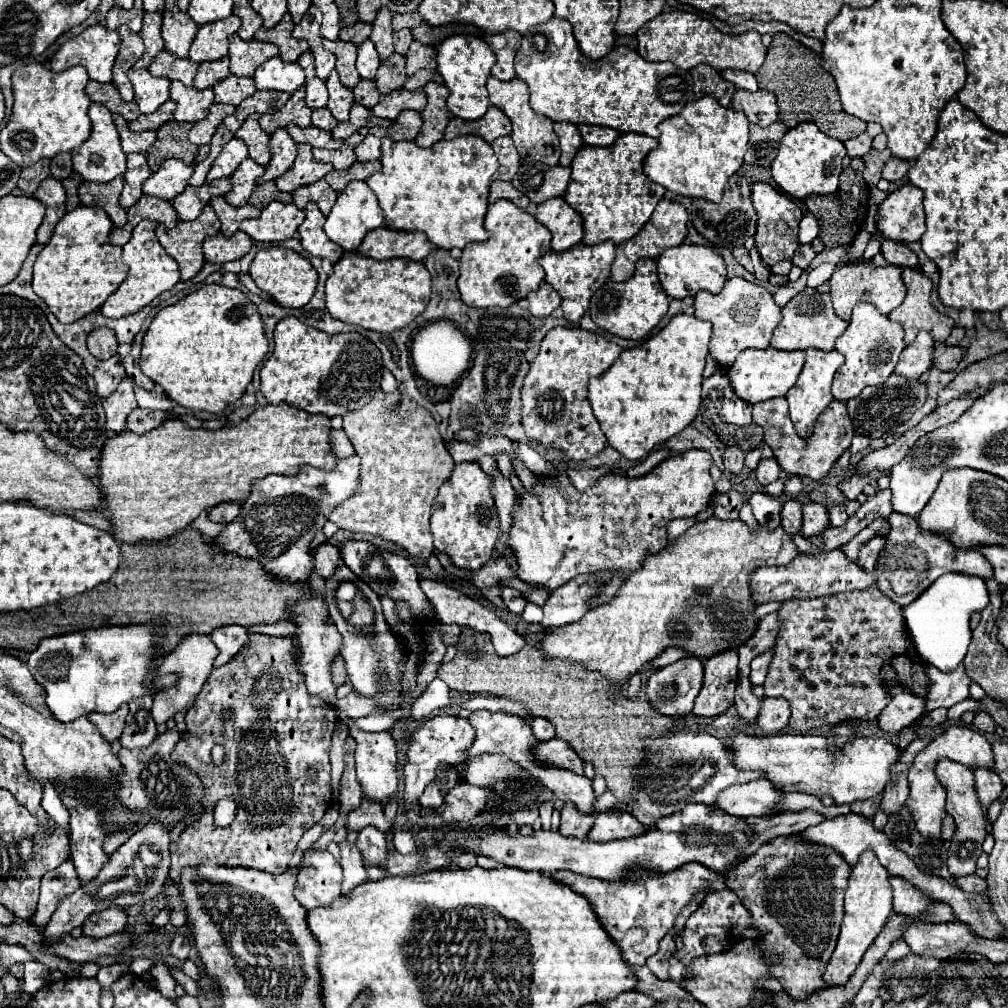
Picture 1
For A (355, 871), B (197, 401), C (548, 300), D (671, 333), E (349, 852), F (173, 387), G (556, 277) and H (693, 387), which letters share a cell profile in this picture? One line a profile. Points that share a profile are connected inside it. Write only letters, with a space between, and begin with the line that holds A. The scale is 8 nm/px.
A E
B F
C
D H
G

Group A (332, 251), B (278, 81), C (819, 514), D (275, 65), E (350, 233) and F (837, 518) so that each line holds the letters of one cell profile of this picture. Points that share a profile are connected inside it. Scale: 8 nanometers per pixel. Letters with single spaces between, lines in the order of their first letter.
A
B D
C
E
F

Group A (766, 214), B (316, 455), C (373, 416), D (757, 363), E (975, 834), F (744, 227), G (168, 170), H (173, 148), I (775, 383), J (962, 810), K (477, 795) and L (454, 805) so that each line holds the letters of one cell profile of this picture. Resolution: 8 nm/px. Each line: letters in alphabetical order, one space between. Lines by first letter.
A
B
C
D I
E J
F
G
H
K L

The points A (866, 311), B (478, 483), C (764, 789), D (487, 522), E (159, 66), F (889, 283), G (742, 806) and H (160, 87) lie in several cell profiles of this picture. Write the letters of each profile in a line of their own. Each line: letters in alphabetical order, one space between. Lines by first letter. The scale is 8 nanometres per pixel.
A
B D
C G
E
F
H

